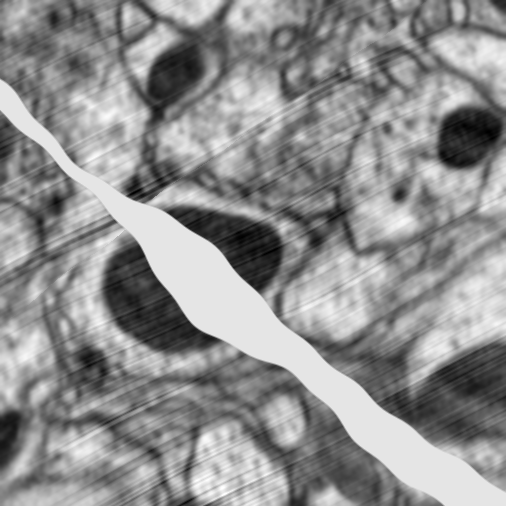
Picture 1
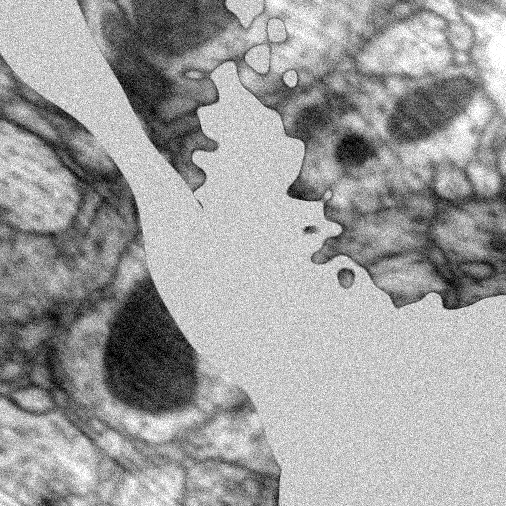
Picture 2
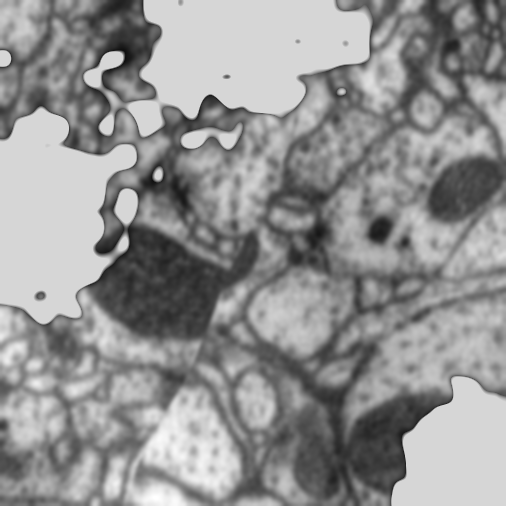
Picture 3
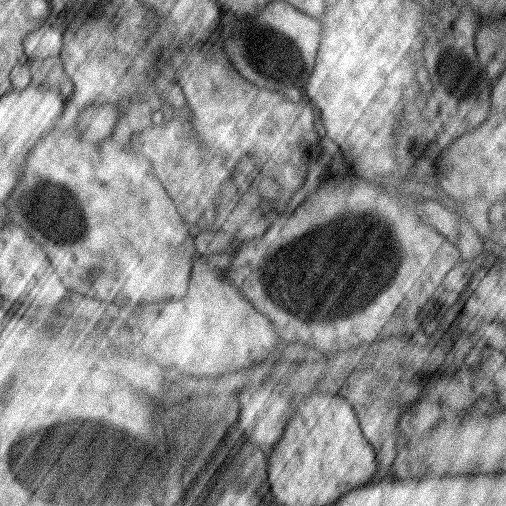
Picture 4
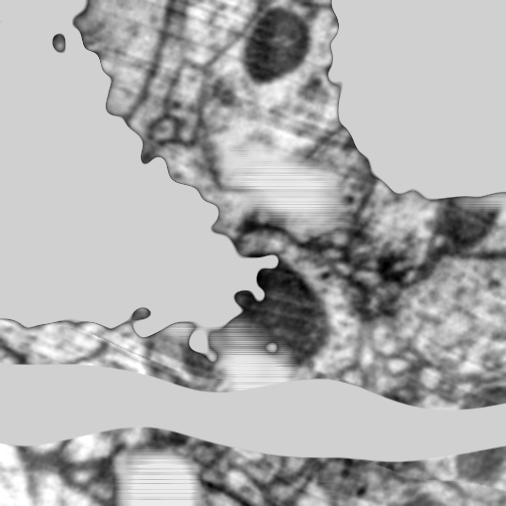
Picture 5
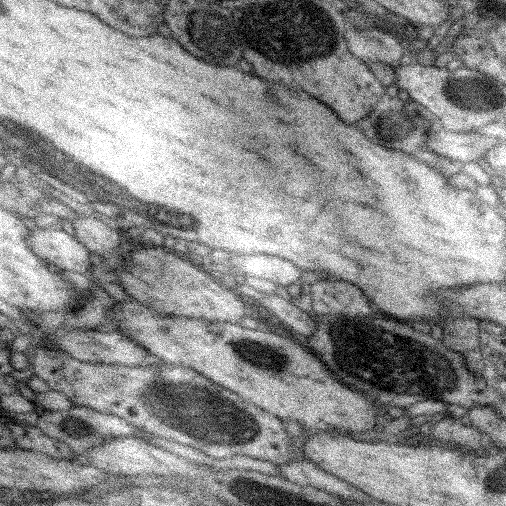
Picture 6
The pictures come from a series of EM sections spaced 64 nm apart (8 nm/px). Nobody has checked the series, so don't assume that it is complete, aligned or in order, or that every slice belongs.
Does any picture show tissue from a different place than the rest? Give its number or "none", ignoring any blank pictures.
6

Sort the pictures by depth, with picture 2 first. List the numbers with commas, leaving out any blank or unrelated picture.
2, 3, 1, 4, 5

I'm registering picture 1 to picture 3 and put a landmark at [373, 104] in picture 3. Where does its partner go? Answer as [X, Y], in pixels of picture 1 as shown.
[360, 75]

